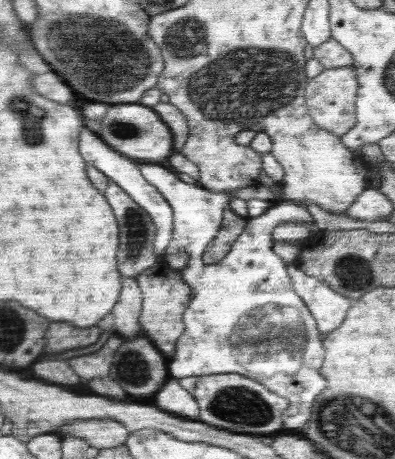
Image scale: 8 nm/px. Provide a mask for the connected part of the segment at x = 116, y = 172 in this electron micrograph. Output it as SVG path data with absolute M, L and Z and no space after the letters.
M118 150L114 151L80 151L80 153L90 153L94 157L82 157L82 159L90 165L93 165L98 171L104 173L112 182L119 185L128 195L136 202L154 222L156 233L154 238L154 249L157 257L163 258L166 255L168 244L173 240L173 211L171 205L166 201L166 198L154 187L148 183L140 174L139 161L132 161L132 158L120 155Z

